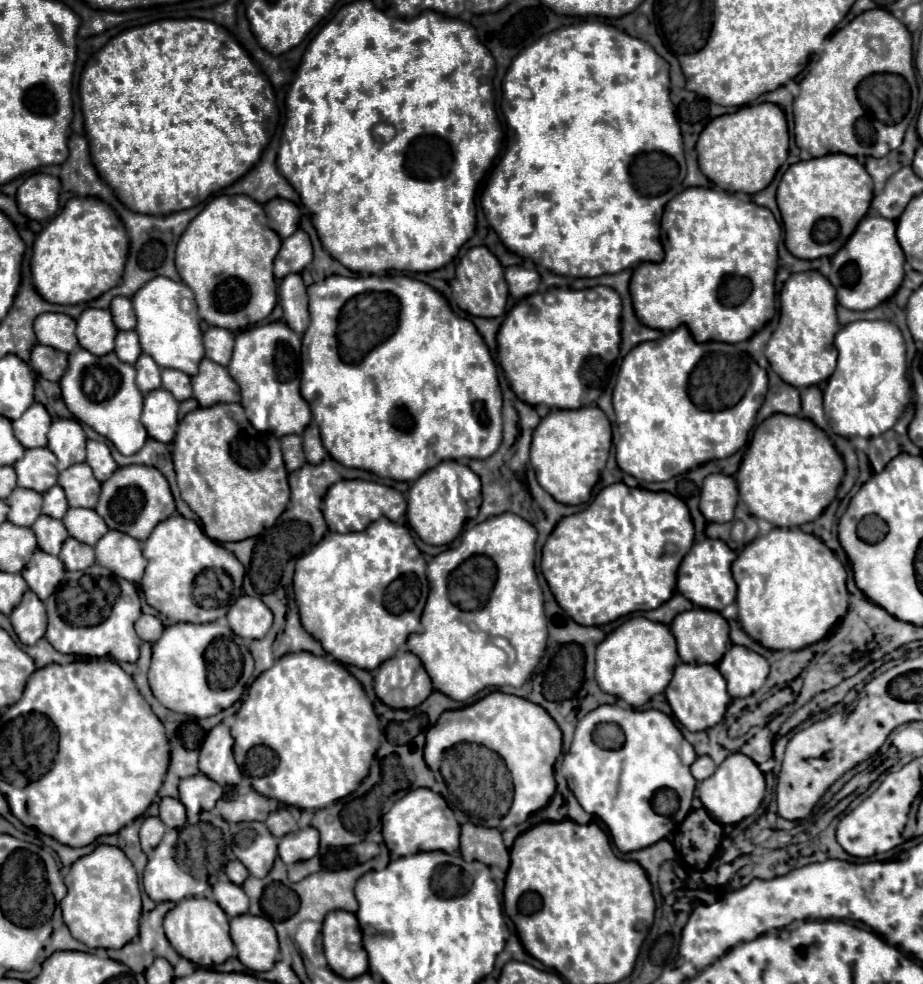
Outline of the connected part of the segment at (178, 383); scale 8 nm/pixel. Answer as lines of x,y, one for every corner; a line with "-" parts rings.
162,370
162,388
168,390
178,402
188,400
192,396
190,376
180,370

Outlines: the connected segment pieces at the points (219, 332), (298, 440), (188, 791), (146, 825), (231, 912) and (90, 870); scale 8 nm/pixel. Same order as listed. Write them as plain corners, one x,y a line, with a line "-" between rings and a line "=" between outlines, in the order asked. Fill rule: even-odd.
208,328
204,332
206,358
220,366
228,366
234,348
234,334
226,328
=
284,436
280,438
280,442
282,442
282,454
288,472
298,470
300,466
306,464
304,450
302,450
302,436
=
204,774
180,780
180,802
186,806
192,822
198,820
200,812
212,810
220,796
222,796
222,786
=
146,818
142,822
140,828
140,844
142,844
142,852
152,852
156,848
156,844
160,844
162,836
164,836
166,828
162,824
160,818
=
220,882
212,890
212,898
220,904
220,908
230,916
240,916
248,912
248,896
244,896
244,890
232,882
=
98,846
92,854
82,856
70,866
64,884
68,886
68,894
60,902
62,918
76,940
90,948
122,948
138,936
142,910
138,876
120,848

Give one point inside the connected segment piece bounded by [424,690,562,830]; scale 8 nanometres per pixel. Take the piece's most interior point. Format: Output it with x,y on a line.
520,731

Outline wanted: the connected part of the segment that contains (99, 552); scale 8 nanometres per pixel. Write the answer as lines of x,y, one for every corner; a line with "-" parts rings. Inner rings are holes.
110,530
100,544
94,546
96,562
128,582
138,582
144,574
144,556
140,542
124,532

